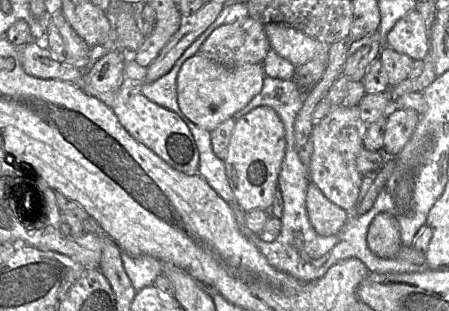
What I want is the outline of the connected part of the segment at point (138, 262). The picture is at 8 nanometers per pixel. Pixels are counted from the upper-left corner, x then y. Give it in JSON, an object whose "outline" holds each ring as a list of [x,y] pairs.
{"outline":[[[121,252],[121,259],[124,269],[136,291],[153,285],[157,276],[163,274],[163,262],[152,256],[130,256]]]}

